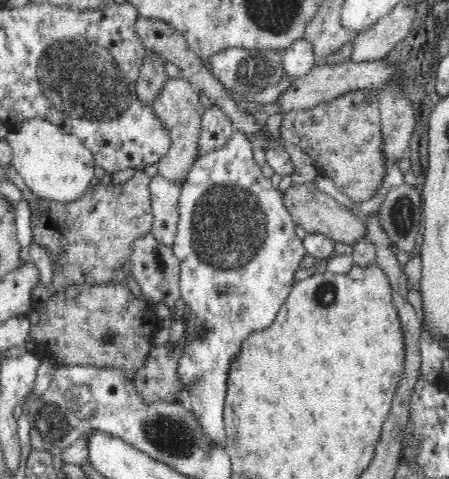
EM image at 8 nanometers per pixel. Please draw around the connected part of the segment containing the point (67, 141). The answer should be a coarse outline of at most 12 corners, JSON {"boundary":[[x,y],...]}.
{"boundary":[[42,117],[4,138],[33,194],[82,196],[96,165],[73,133]]}

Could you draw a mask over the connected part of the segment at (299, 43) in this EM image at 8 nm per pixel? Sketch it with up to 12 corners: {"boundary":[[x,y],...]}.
{"boundary":[[305,37],[283,50],[286,75],[304,76],[318,63]]}

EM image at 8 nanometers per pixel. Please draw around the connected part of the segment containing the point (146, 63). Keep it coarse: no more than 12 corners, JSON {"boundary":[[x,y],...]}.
{"boundary":[[147,56],[138,68],[136,96],[152,106],[168,77],[165,60]]}

